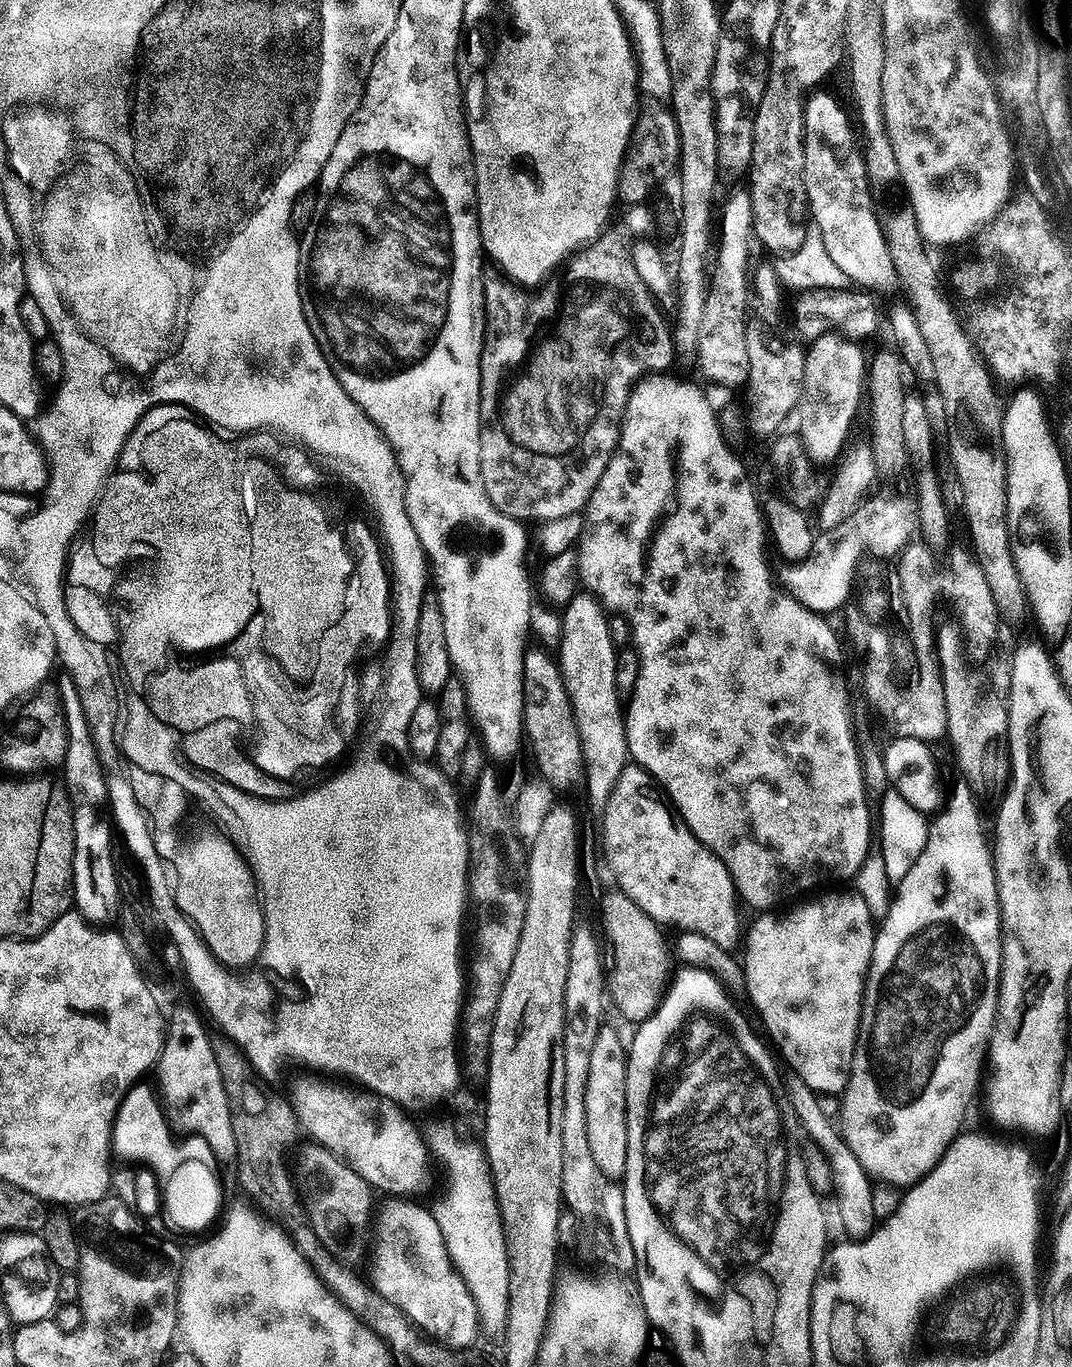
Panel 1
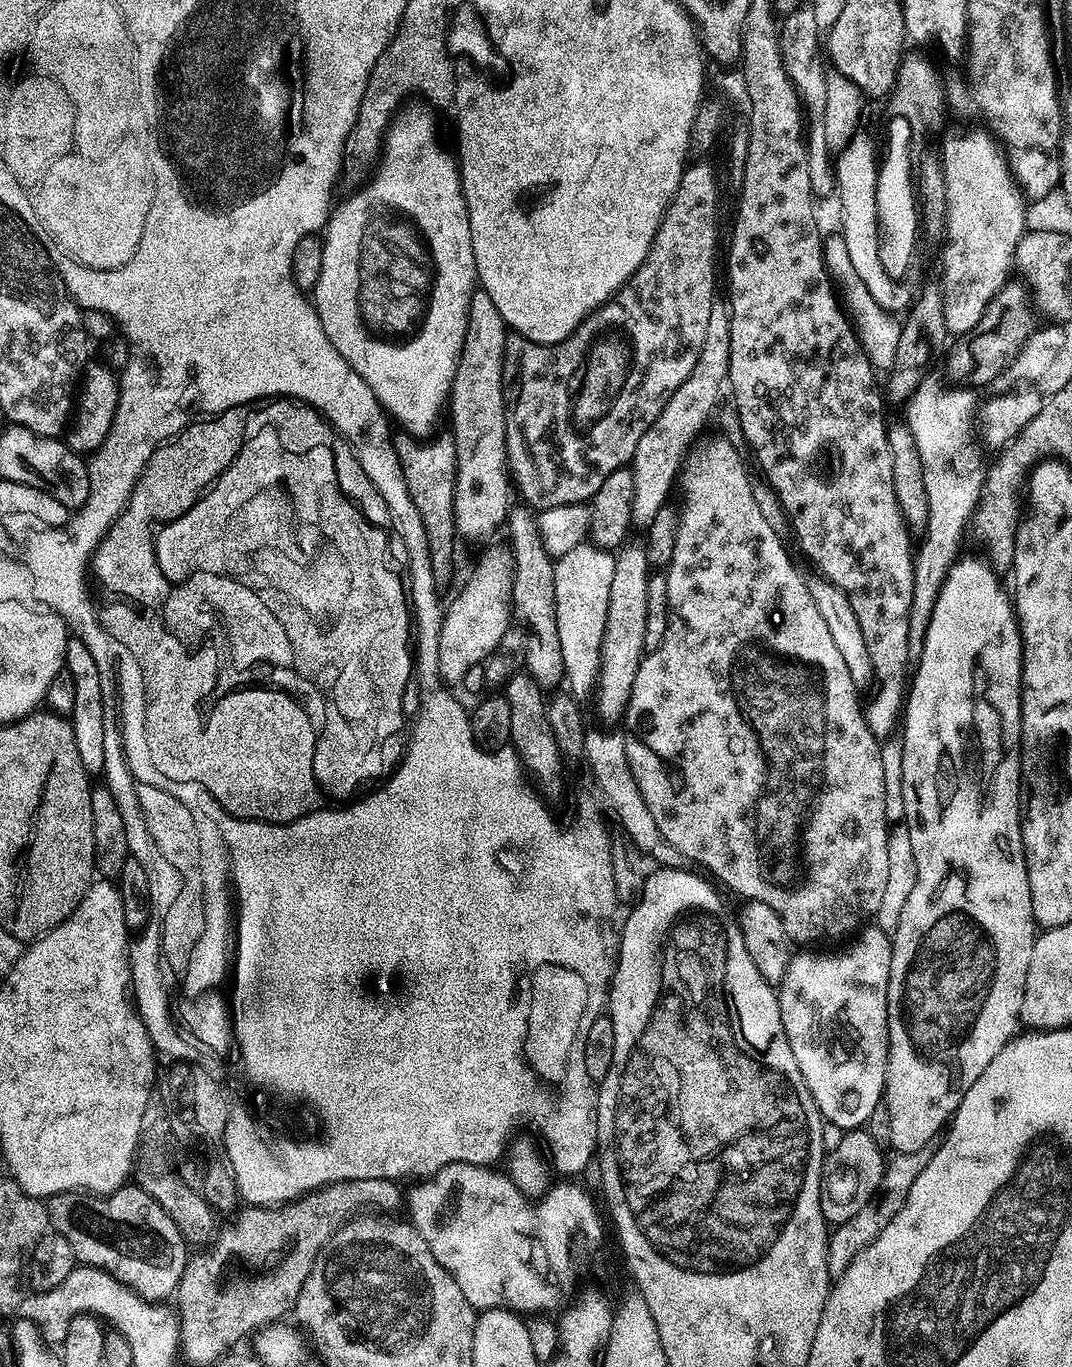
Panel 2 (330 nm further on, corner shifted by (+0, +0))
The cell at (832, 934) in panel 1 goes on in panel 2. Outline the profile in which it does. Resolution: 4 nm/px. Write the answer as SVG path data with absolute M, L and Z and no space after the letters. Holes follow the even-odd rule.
M864 926L852 942L845 952L836 952L833 956L816 952L820 950L797 951L800 953L789 959L786 974L778 986L782 1026L788 1035L790 1050L794 1050L794 1062L798 1062L798 1070L802 1070L804 1085L810 1090L821 1117L845 1130L867 1125L874 1106L884 1099L884 1079L888 1073L888 987L892 937L877 926Z

